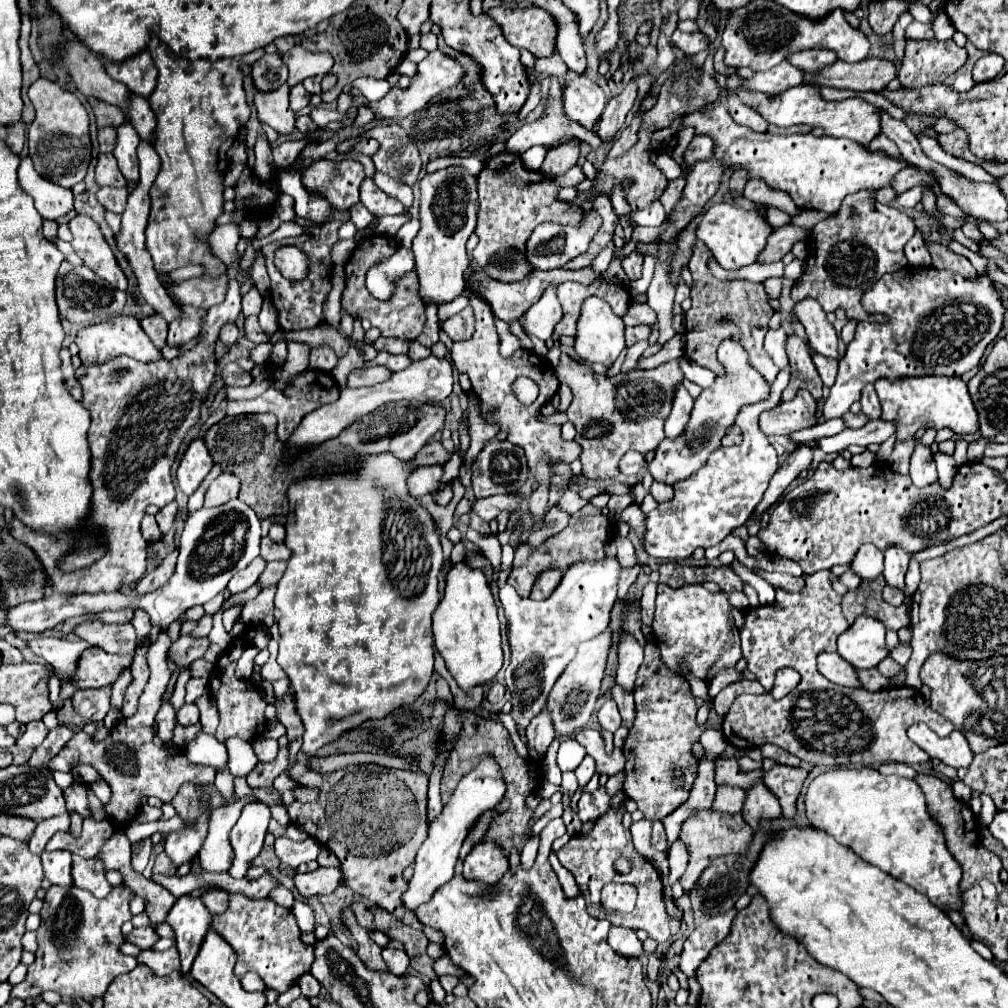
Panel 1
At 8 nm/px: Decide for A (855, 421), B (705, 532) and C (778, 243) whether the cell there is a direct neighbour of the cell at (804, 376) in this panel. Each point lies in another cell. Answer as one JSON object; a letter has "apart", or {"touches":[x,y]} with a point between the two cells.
{"A":"apart","B":{"touches":[788,382]},"C":"apart"}

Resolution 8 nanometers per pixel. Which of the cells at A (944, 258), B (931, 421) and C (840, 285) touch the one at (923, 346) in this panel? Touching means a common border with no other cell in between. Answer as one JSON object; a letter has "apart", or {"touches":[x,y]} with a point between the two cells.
{"A":{"touches":[955,271]},"B":{"touches":[916,376]},"C":{"touches":[872,286]}}

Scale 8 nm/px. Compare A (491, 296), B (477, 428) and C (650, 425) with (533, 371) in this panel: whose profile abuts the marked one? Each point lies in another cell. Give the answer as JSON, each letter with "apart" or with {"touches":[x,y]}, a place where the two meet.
{"A":{"touches":[485,302]},"B":{"touches":[491,422]},"C":{"touches":[580,448]}}

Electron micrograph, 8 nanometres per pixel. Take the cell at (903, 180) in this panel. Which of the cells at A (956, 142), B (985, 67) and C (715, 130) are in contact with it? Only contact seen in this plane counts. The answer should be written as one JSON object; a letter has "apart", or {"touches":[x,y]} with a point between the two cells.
{"A":"apart","B":"apart","C":{"touches":[896,172]}}

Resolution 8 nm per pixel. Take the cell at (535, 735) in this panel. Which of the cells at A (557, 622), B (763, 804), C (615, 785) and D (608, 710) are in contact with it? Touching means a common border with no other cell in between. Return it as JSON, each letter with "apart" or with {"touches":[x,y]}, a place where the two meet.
{"A":{"touches":[533,717]},"B":"apart","C":"apart","D":"apart"}

